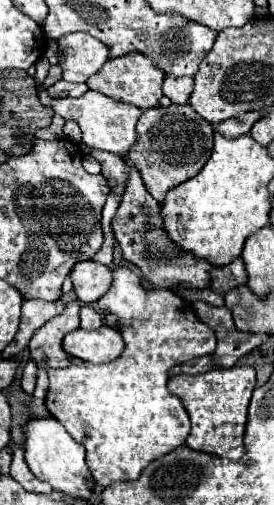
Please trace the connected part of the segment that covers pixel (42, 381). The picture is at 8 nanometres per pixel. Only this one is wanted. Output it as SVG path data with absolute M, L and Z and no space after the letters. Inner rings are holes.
M38 367L36 386L34 389L33 396L35 398L44 399L46 397L48 388L49 388L49 379L46 369L43 369L43 367Z

